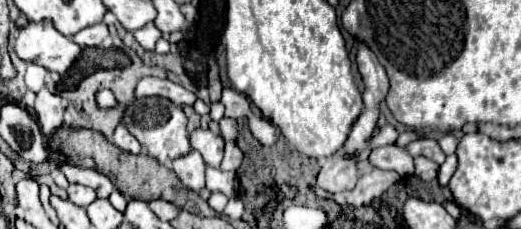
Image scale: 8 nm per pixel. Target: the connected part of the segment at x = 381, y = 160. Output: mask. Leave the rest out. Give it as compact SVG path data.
M397 145L377 147L369 155L369 163L377 169L393 169L399 175L411 175L413 173L413 157Z

